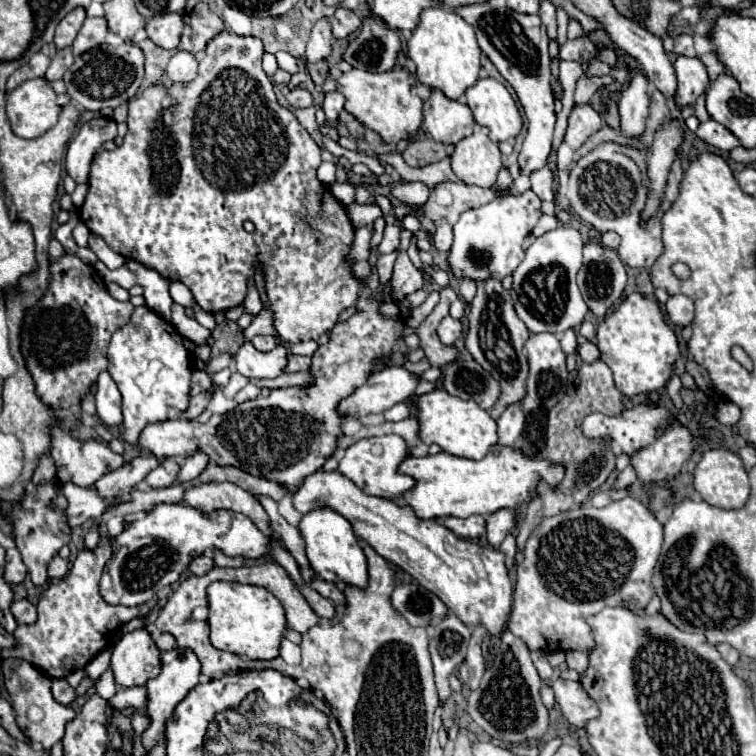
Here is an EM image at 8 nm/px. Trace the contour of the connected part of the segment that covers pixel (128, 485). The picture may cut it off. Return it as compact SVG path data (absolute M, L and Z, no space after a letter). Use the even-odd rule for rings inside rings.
M135 457L131 463L123 465L121 469L107 473L105 477L101 477L99 481L95 481L89 489L97 491L97 495L105 501L115 499L121 493L127 493L129 489L133 489L133 485L137 485L139 481L145 479L145 475L155 469L159 465L157 457Z

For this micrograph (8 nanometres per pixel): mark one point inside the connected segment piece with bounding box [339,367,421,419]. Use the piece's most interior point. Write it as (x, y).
(395, 385)

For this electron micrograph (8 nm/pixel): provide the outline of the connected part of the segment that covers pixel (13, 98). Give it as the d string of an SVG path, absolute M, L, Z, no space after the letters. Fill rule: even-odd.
M35 77L7 93L7 117L15 135L33 139L57 125L61 107L45 77Z

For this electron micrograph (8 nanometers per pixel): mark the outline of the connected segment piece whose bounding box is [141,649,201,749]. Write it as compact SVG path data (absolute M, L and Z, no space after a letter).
M173 649L161 655L161 673L147 681L147 719L149 727L141 733L143 749L153 749L165 737L165 723L171 717L173 709L179 701L187 697L187 693L199 683L199 661L193 651L189 649Z

